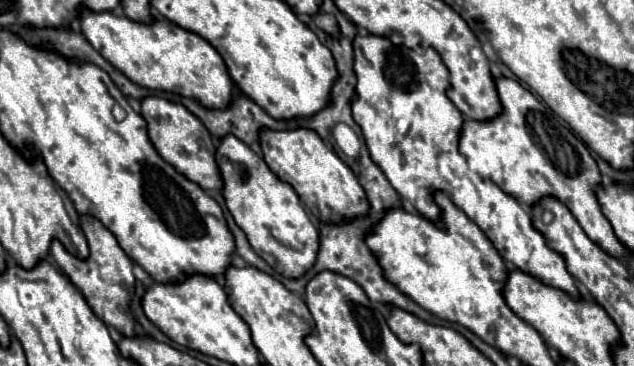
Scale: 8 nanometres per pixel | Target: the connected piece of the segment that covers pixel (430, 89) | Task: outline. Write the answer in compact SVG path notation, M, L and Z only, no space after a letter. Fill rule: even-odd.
M356 35L352 47L354 73L358 77L352 115L364 133L372 161L384 171L390 185L440 229L444 229L444 223L438 220L440 211L432 201L432 193L436 189L446 191L454 205L484 231L506 261L538 277L546 285L578 297L578 289L572 275L566 271L564 259L552 251L544 237L532 227L528 211L496 183L472 173L466 159L460 155L458 135L464 117L446 97L448 69L440 55L432 47L424 53L416 53L380 35Z

